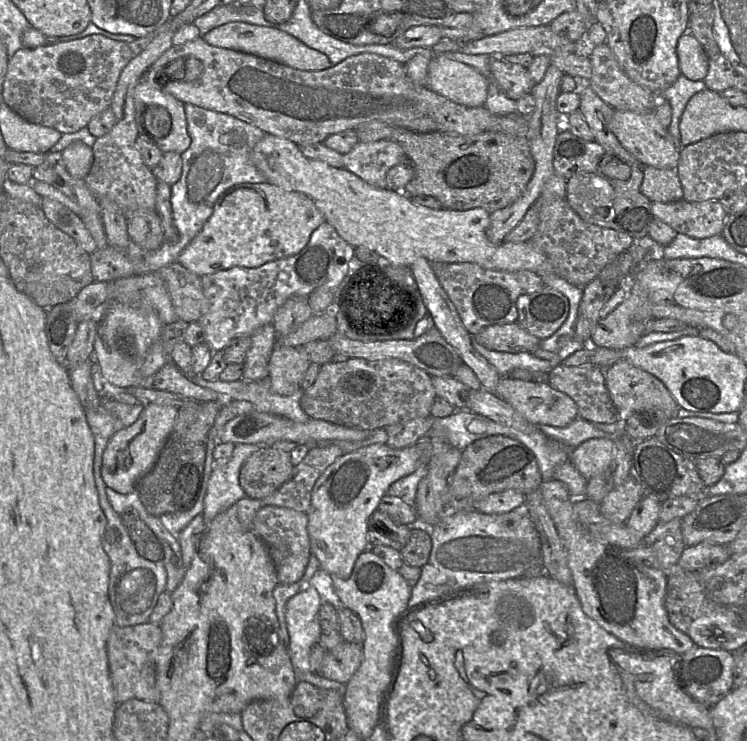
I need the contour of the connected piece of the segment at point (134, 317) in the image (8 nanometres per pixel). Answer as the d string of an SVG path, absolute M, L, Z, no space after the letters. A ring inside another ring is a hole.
M111 303L99 323L94 342L94 362L101 367L102 375L109 386L117 388L144 388L168 391L199 402L220 400L215 391L192 383L170 359L161 369L151 375L142 374L142 367L152 345L161 339L163 323L153 312L141 311L121 303Z

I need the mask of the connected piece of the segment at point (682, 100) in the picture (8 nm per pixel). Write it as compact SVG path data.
M681 74L670 87L656 96L658 100L666 100L671 106L672 120L668 131L679 149L682 147L679 123L683 111L691 97L705 89L706 85L703 80L692 81Z

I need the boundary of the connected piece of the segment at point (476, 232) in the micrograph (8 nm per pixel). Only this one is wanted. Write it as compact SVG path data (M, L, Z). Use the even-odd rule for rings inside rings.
M269 133L254 146L252 161L269 183L307 195L343 240L353 248L374 250L383 258L383 264L410 267L416 259L425 258L432 264L469 262L490 270L556 274L534 242L492 244L486 235L490 213L482 208L454 211L416 205L401 191L374 187L344 168L309 159L290 140Z

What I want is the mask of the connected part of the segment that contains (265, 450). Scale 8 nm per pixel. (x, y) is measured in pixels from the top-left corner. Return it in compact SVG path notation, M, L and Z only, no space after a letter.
M262 445L242 464L239 483L246 497L261 500L285 483L293 469L289 452Z

